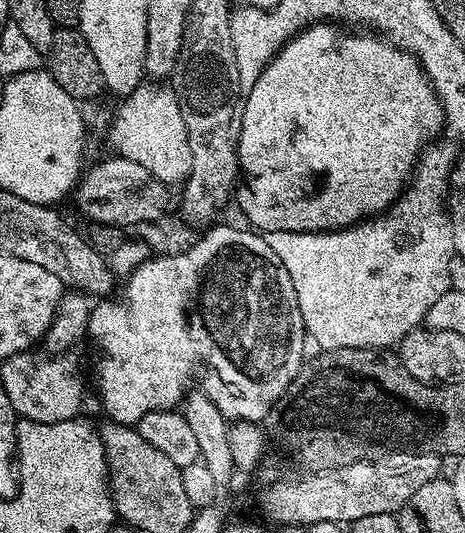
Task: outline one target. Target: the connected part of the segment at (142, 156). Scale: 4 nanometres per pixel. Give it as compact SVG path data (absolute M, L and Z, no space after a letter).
M140 83L128 97L118 102L119 110L111 121L111 145L118 156L133 159L133 163L141 163L152 175L164 183L171 181L186 182L191 176L191 152L189 151L189 135L185 135L185 119L181 119L181 107L175 98L175 90L163 83Z

